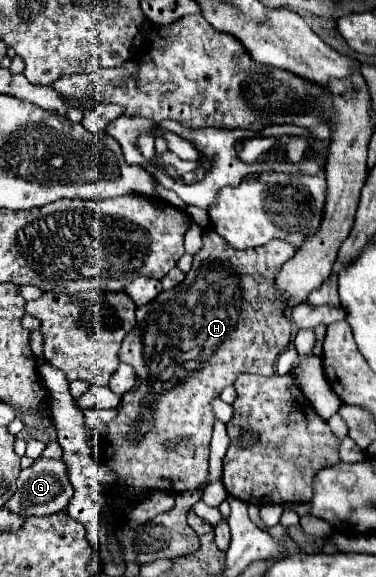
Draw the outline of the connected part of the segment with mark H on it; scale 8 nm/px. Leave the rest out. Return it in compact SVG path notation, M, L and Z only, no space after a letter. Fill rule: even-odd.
M213 229L205 231L203 233L203 249L193 257L193 267L191 271L187 273L185 281L175 287L173 291L163 291L161 295L157 295L151 303L147 303L147 307L139 307L137 309L137 325L135 329L127 335L127 339L123 339L121 343L121 349L119 349L119 361L131 365L135 369L135 373L141 377L141 385L135 393L127 393L121 401L121 409L119 409L119 415L107 423L109 427L109 435L105 437L105 443L111 443L109 449L111 449L111 467L117 471L117 488L121 492L123 497L123 505L125 509L131 509L131 511L137 506L137 501L141 501L141 493L143 493L143 487L149 487L149 489L161 489L161 491L175 491L177 493L183 493L187 489L195 489L199 487L205 479L207 479L207 459L209 459L209 441L211 441L211 433L213 433L213 423L215 423L215 417L213 417L213 411L211 411L211 401L217 399L221 395L221 391L227 387L227 385L233 385L235 379L243 373L251 373L251 375L275 375L275 361L279 357L281 351L285 351L285 347L289 345L291 341L291 319L287 317L287 299L283 297L283 293L277 291L277 285L275 285L275 277L279 273L279 269L283 267L285 261L289 261L291 257L295 255L295 249L289 245L289 243L283 243L283 241L271 241L267 245L261 245L261 247L255 247L251 249L251 255L247 261L243 261L243 257L237 255L237 249L233 249L221 235L217 235ZM167 443L175 443L173 449L167 449Z

